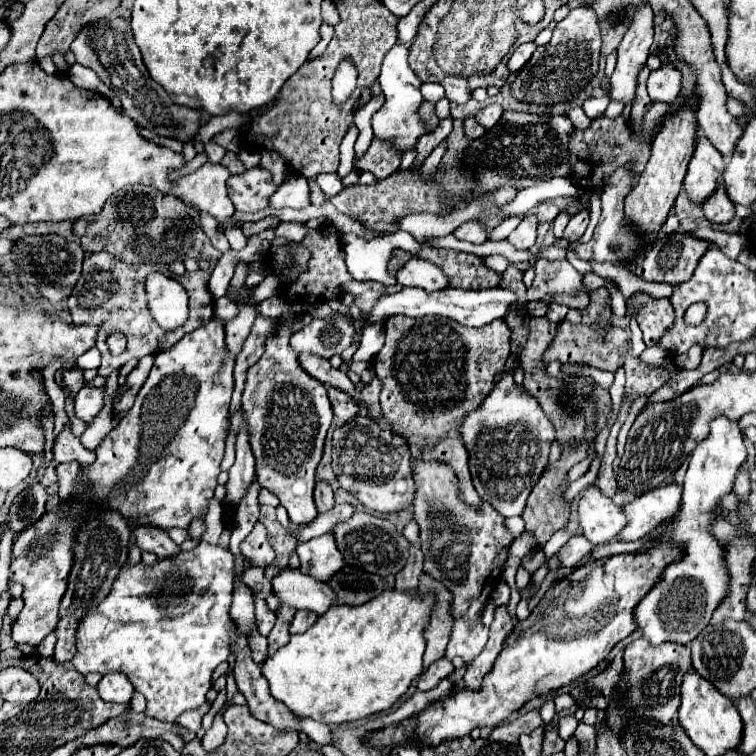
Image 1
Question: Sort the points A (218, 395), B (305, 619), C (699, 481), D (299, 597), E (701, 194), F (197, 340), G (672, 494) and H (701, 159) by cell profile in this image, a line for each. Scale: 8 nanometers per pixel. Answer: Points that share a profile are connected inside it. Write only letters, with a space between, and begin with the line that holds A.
A F
B
C
D
E H
G

